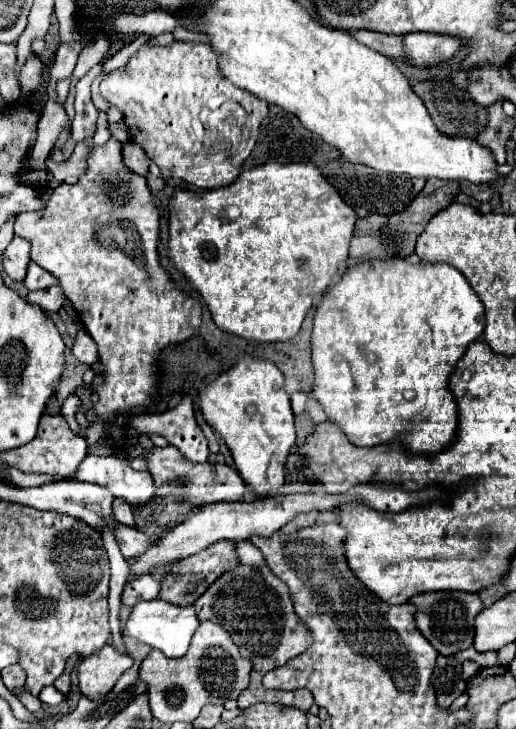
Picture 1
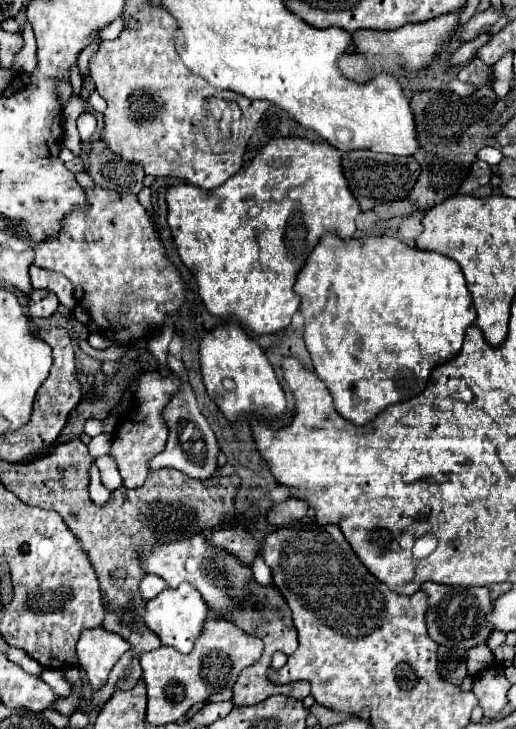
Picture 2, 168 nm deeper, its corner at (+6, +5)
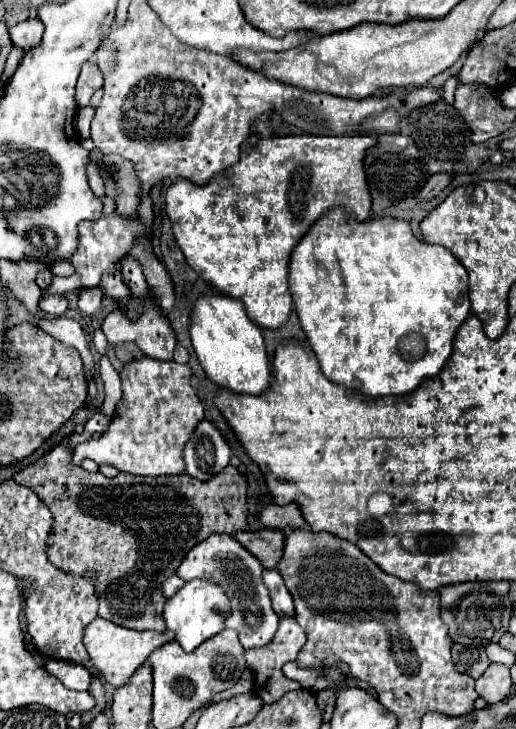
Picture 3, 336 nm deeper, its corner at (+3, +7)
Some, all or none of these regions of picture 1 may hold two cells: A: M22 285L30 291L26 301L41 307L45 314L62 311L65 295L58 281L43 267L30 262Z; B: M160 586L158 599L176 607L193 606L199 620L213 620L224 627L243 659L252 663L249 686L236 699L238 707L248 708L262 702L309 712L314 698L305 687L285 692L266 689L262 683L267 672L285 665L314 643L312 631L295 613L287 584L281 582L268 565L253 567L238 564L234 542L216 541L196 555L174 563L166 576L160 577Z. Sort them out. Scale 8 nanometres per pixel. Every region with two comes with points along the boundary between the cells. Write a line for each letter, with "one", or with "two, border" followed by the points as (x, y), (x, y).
A: two, border (57, 284), (52, 284), (46, 288), (33, 289), (30, 292)
B: two, border (238, 564), (222, 573), (191, 605)

